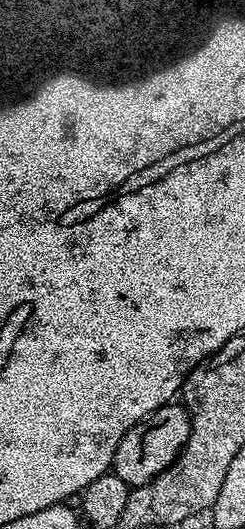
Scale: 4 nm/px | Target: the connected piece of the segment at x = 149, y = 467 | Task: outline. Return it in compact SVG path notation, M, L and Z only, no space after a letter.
M172 402L161 406L153 414L149 414L133 430L121 438L121 446L117 446L114 475L120 476L128 486L144 484L161 474L183 452L191 433L191 416L182 403Z

